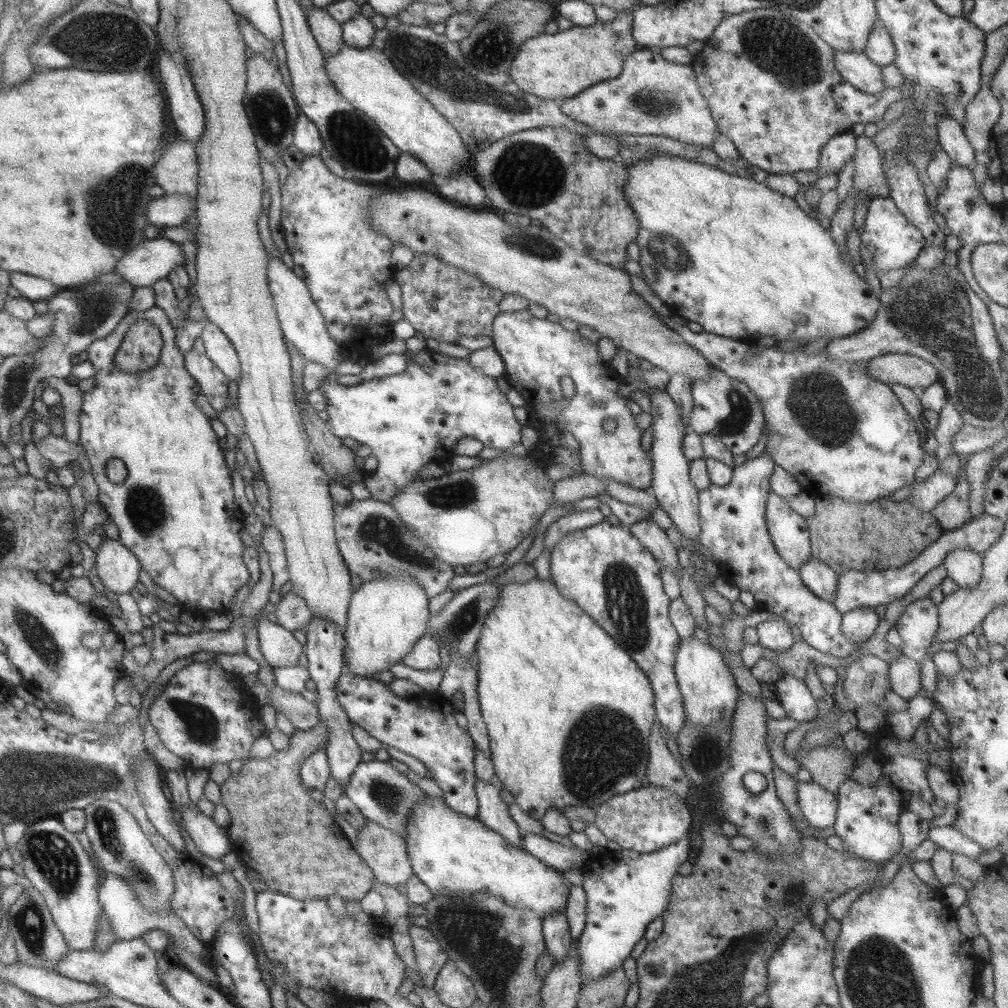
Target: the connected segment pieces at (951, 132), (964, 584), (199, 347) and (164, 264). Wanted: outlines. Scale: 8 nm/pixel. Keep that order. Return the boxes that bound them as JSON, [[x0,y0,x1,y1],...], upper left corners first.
[[937,116,975,167],[943,548,983,589],[184,339,229,411],[115,237,186,288]]

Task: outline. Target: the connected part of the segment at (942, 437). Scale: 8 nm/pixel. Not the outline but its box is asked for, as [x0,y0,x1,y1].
[933,398,964,459]

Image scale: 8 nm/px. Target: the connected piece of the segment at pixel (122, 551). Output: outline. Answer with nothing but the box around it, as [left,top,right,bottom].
[95,538,141,594]

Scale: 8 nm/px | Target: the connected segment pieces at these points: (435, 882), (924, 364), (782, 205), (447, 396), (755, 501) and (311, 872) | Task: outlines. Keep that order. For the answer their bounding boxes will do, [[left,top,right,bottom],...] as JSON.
[[406,794,570,919],[865,353,940,389],[624,156,880,344],[319,347,522,503],[699,451,867,660],[221,721,375,902]]

